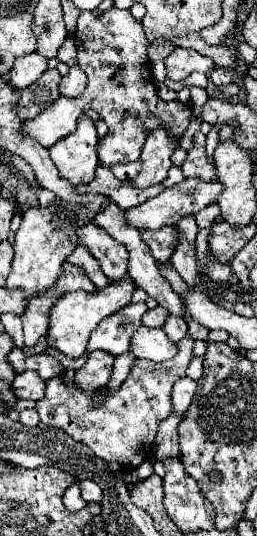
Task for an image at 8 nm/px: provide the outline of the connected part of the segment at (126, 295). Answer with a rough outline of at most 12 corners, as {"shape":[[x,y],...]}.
{"shape":[[124,276],[96,292],[67,292],[50,312],[48,346],[86,350],[100,320],[130,304]]}

